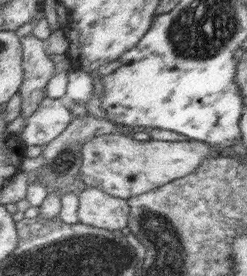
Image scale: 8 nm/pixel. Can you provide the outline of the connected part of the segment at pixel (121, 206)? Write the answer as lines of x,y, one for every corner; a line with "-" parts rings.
96,186
78,192
78,197
78,224
110,232
120,232
128,226
130,206
127,199
115,198

